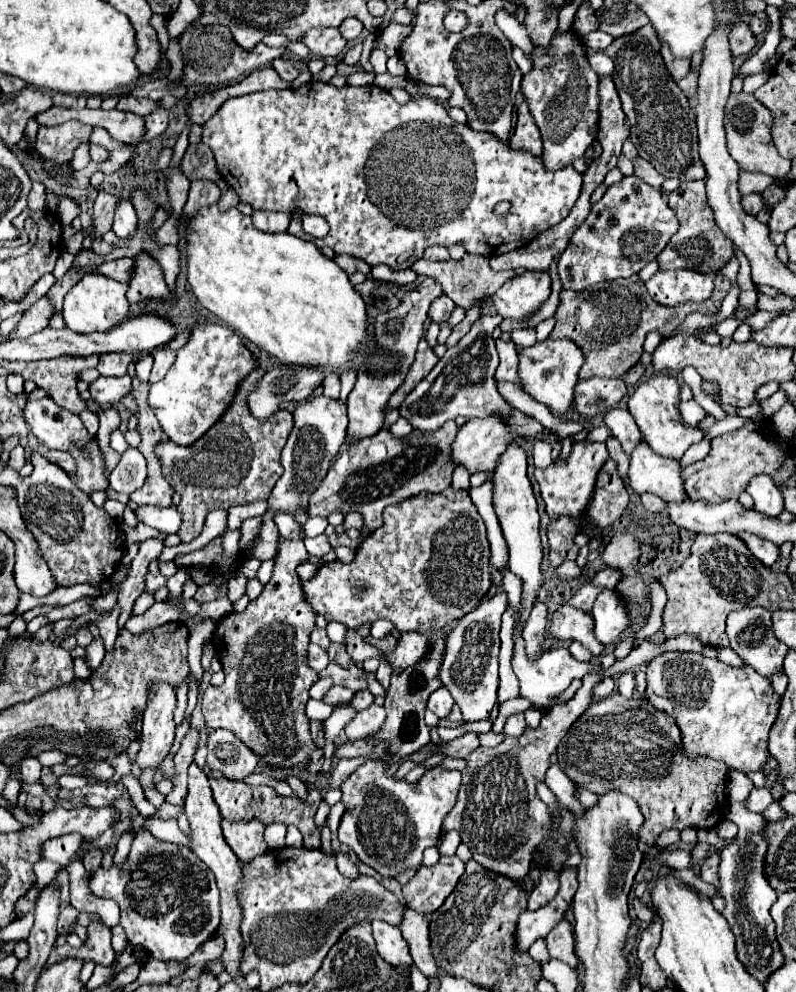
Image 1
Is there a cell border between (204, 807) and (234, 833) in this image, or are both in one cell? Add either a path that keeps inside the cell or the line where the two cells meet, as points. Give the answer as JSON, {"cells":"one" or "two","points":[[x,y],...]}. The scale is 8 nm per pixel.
{"cells":"two","points":[[222,819],[221,827],[225,841],[227,842],[227,845],[231,847],[232,852],[240,859],[240,861]]}

